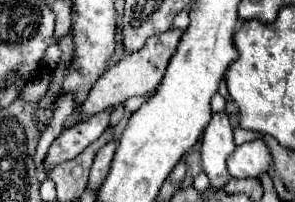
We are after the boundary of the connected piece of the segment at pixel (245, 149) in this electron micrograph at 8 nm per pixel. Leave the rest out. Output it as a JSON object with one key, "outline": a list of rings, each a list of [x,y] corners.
{"outline":[[[263,140],[237,146],[227,160],[227,170],[233,178],[259,178],[261,172],[269,170],[269,166],[271,154]]]}

